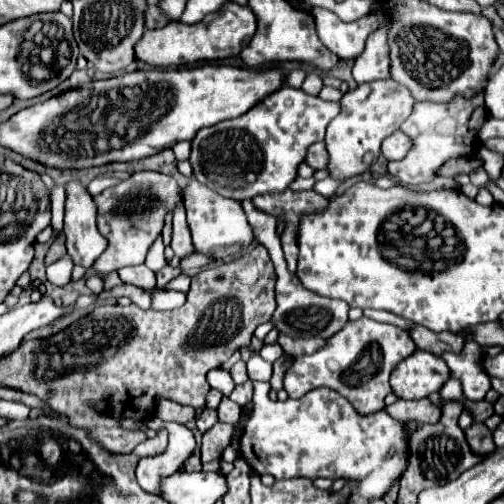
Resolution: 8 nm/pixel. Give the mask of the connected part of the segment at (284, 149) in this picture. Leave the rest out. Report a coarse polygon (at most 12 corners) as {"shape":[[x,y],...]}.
{"shape":[[283,86],[197,132],[193,176],[235,200],[283,192],[339,102]]}

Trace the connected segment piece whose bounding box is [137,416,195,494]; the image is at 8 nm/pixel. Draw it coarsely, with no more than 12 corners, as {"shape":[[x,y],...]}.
{"shape":[[157,416],[145,422],[169,430],[165,452],[143,458],[137,480],[145,492],[161,494],[161,480],[177,472],[195,450],[191,430]]}

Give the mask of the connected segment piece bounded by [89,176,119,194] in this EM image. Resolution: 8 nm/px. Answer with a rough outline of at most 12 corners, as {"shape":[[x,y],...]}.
{"shape":[[99,176],[89,190],[101,194],[105,188],[115,186],[119,180]]}

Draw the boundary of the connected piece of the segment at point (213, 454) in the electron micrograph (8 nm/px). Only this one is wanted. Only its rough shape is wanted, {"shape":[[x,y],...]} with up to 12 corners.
{"shape":[[217,422],[201,440],[201,462],[217,460],[233,424]]}

